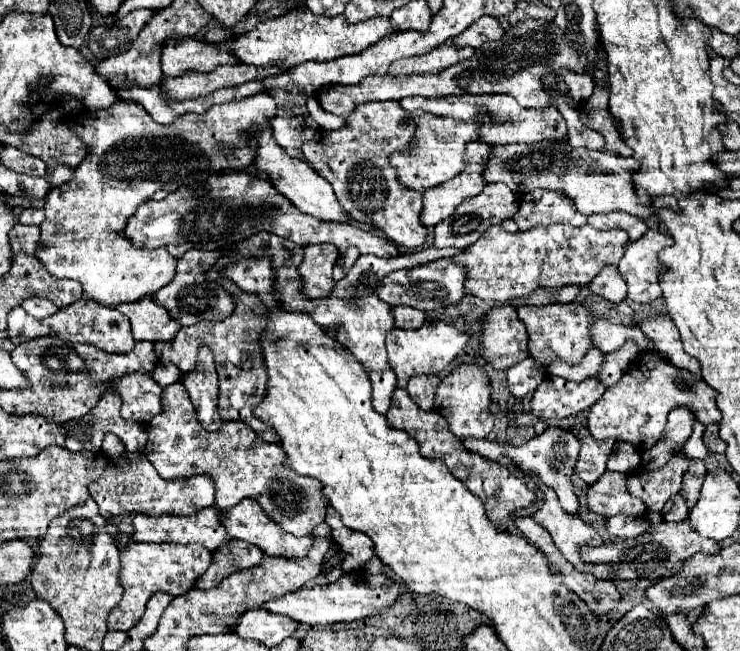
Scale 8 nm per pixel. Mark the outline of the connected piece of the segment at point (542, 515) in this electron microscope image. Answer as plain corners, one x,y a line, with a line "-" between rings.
530,477
536,485
538,485
538,489
544,493
544,503
542,503
542,507
540,507
540,511
532,517
536,523
540,523
550,535
552,535
552,539
554,539
554,543
556,543
556,547
562,551
562,555
578,569
578,571
588,571
588,573
592,573
598,581
618,581
616,579
616,575
614,575
614,569
612,569
612,565
592,565
592,563
586,563
582,557
580,557
580,547
598,547
598,545
602,545
604,541
600,539
600,535
596,533
596,529
594,527
590,527
588,523
584,523
578,515
570,515
570,513
564,513
564,509
560,507
560,503
558,503
558,497
556,497
556,493
550,489
550,487
546,487
546,485
542,485
540,483
540,479
536,479
536,477

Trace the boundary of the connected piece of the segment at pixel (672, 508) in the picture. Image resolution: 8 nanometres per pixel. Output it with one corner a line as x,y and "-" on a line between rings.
674,495
662,509
664,521
684,521
688,517
688,507
680,495

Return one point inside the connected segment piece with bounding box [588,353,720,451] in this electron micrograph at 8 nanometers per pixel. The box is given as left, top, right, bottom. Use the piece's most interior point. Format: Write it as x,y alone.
635,410

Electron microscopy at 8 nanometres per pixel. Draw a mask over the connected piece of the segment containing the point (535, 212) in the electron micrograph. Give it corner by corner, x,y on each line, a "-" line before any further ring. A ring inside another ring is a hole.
536,189
522,199
520,211
514,217
514,221
518,223
520,231
526,231
534,225
550,225
550,223
568,223
574,227
582,227
586,225
588,217
580,215
574,203
562,193

